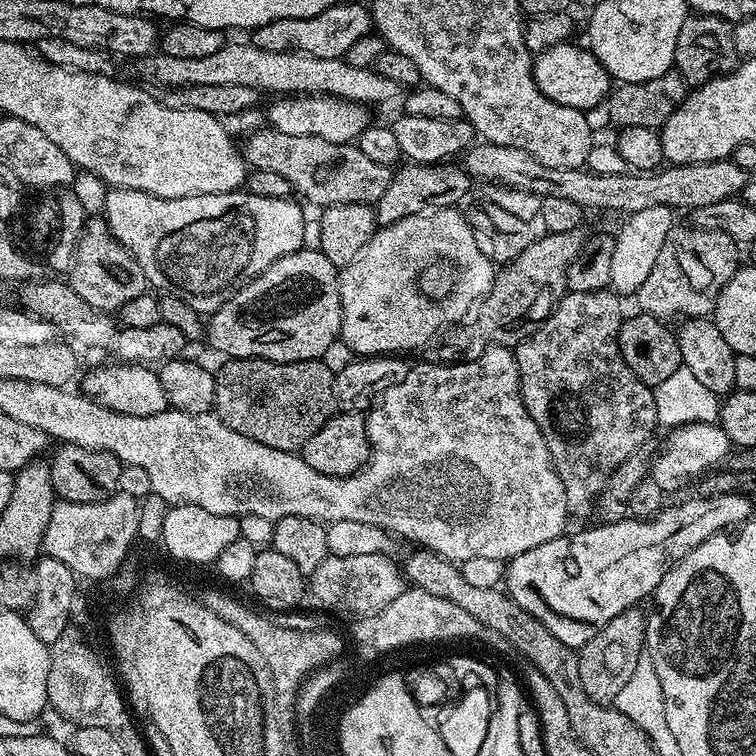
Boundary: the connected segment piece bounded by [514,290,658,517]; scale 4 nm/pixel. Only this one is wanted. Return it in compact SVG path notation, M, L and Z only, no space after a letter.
M612 290L568 292L555 310L540 321L540 328L514 349L524 405L530 418L538 422L542 438L546 438L546 450L550 450L554 470L558 478L562 478L566 506L573 517L584 516L597 507L600 491L610 474L614 474L642 442L653 439L652 431L658 428L653 389L643 384L622 358L618 342L622 319L619 299L621 297Z

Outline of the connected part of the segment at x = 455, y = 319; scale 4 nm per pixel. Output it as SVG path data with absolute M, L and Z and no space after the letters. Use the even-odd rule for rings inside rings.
M459 207L438 208L429 210L422 214L414 214L410 218L402 218L393 224L385 224L377 227L376 233L370 238L370 242L366 242L366 246L362 246L362 250L358 254L358 258L354 258L354 262L350 262L346 267L339 269L340 278L340 301L342 302L342 322L340 323L339 339L344 340L346 347L352 351L357 357L366 356L383 356L385 354L408 354L404 352L412 352L415 348L420 348L432 335L443 333L445 329L453 324L460 323L481 298L490 290L490 286L494 282L497 269L494 267L492 260L487 251L482 247L481 241L472 233L472 227L468 224L467 215Z

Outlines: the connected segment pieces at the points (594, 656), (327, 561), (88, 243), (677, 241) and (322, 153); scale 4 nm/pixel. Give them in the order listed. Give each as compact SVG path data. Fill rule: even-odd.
M637 606L622 610L622 614L614 614L606 626L602 626L578 650L578 678L582 678L582 690L594 702L611 705L618 698L622 686L630 682L630 674L634 674L634 666L638 666L638 658L646 652L646 629L648 618L643 607Z
M360 554L354 556L329 555L322 562L318 564L314 571L309 575L308 588L315 598L322 604L328 606L327 609L340 610L342 612L350 612L360 616L368 616L368 618L375 617L382 609L390 604L404 591L406 587L405 577L402 575L398 564L394 564L389 555L385 554Z
M88 218L76 242L76 256L70 269L70 283L78 298L90 302L98 310L109 314L119 313L126 302L145 295L150 285L146 274L138 266L138 262L114 238L103 218Z
M691 226L673 227L666 242L662 242L662 251L658 253L658 258L654 261L654 270L650 270L646 282L642 282L642 286L634 294L634 300L640 303L639 311L656 316L665 322L672 322L675 316L680 316L679 318L711 317L716 311L716 299L722 286L730 282L730 278L737 270L736 251L738 251L738 245L730 238L730 234L708 232L705 228Z
M263 126L242 140L242 155L249 169L271 170L290 182L297 197L305 196L321 209L335 204L371 204L382 198L390 186L393 169L373 162L355 143L335 144L326 138L282 134L270 126Z

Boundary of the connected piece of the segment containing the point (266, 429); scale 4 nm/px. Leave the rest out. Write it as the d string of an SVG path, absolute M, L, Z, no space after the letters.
M228 358L221 368L215 369L216 402L215 415L220 417L230 430L238 430L238 434L246 434L246 438L254 438L254 442L262 442L262 446L270 446L274 450L299 453L308 439L318 434L326 426L331 416L335 416L336 395L334 394L334 372L324 365L323 359L303 360L302 362L274 362L273 360L237 360Z

